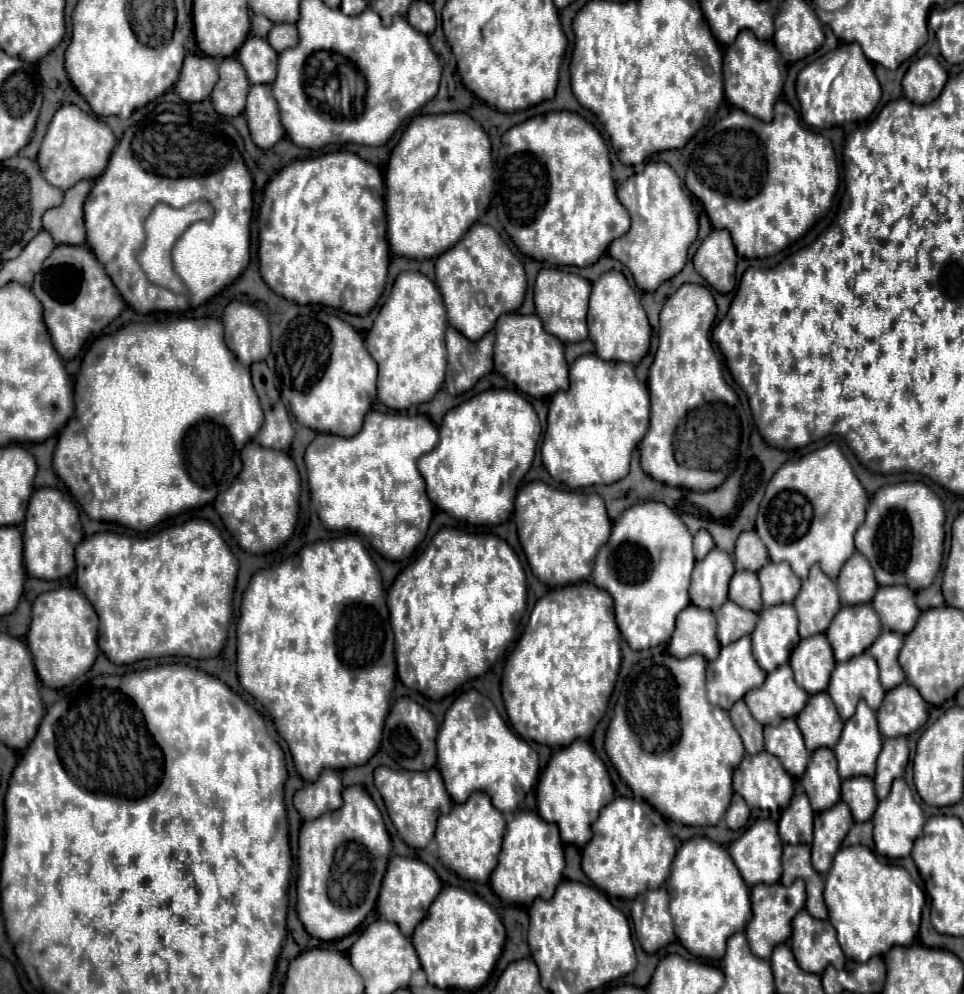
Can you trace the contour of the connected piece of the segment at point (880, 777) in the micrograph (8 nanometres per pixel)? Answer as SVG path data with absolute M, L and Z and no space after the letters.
M885 738L881 754L877 758L877 774L875 774L875 792L877 798L885 798L889 794L889 786L895 778L901 778L905 772L905 766L909 762L909 748L907 738Z

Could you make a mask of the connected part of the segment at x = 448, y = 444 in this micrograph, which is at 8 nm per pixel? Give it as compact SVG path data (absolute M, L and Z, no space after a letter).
M491 388L451 408L439 428L439 444L417 460L429 500L449 516L472 525L507 522L539 436L541 424L533 406L515 390Z

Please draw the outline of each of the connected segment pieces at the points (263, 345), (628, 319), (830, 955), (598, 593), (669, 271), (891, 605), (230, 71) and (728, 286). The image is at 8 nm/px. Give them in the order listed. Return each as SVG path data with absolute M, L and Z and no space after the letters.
M231 302L223 312L225 342L245 366L269 356L269 322L261 312L243 302Z
M605 272L597 282L593 282L591 298L589 298L589 314L587 314L589 338L595 344L595 352L603 360L621 360L629 364L639 364L641 358L649 350L651 326L647 322L647 314L621 272Z
M801 910L793 918L791 950L801 970L811 974L821 974L829 964L837 970L845 966L845 954L833 926L827 920L813 918L807 910Z
M591 582L553 588L539 598L517 646L509 654L503 668L501 692L509 722L515 732L525 740L535 740L555 749L569 746L573 740L589 740L607 710L609 696L617 680L621 664L619 638L613 598L609 598L605 590L593 586Z
M665 162L647 164L643 174L631 176L617 186L617 198L631 216L631 228L609 246L609 256L619 260L633 274L643 292L653 292L661 282L679 274L687 250L697 238L697 212L685 194L679 176Z
M881 586L873 598L881 626L899 634L913 630L921 610L915 604L915 592L907 586Z
M223 58L219 62L219 82L211 92L211 102L221 116L239 116L245 110L249 92L249 78L237 58Z
M713 230L699 246L693 258L695 270L717 290L731 292L735 288L737 252L727 230Z

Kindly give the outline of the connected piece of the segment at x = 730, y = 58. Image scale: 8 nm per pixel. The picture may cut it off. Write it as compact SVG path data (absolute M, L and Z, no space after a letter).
M741 30L737 40L725 52L723 78L725 78L725 98L735 108L741 108L763 122L773 120L773 106L783 90L783 80L777 68L777 50L773 42L759 40L751 30Z

